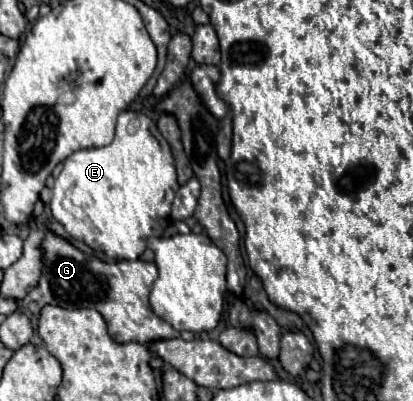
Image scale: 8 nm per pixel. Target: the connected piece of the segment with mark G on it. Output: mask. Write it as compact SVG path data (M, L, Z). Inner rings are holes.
M46 231L42 243L42 275L38 285L22 299L22 309L28 313L30 321L36 325L40 309L44 305L58 305L72 309L76 307L90 307L98 309L108 325L108 333L116 343L150 343L154 339L172 339L180 337L180 333L168 325L164 319L152 313L148 305L148 295L153 280L156 280L158 269L154 262L141 259L134 261L120 260L106 263L97 257L86 257L78 251L70 241L64 237Z

